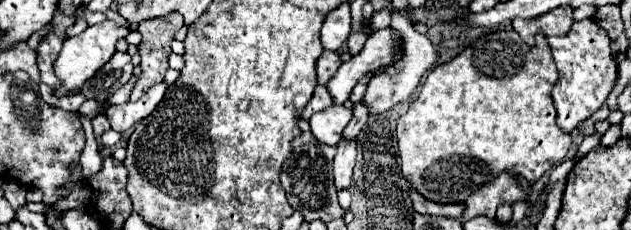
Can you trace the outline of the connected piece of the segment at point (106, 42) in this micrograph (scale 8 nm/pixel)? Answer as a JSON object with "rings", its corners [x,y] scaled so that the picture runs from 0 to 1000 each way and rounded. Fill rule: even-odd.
{"rings":[[[165,87],[158,104],[149,104],[149,113],[139,113],[130,148],[117,157],[117,165],[105,165],[101,183],[101,209],[86,278],[86,304],[89,304],[89,330],[95,339],[98,374],[92,391],[86,391],[86,409],[92,417],[101,417],[108,391],[114,383],[127,383],[136,348],[143,348],[174,252],[177,235],[184,226],[184,183],[190,165],[197,165],[203,139],[209,130],[209,113],[200,96],[200,104],[184,104],[181,87]]]}

